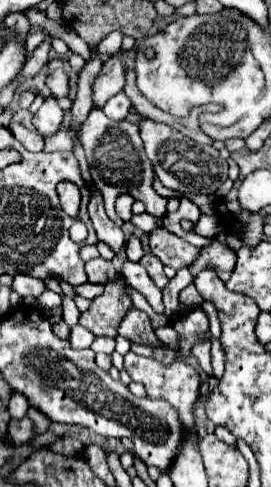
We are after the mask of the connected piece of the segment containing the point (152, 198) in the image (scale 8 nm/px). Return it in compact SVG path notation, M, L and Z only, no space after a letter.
M90 115L88 121L82 125L80 133L82 133L80 135L82 147L86 151L86 159L88 159L88 165L90 165L90 175L104 195L106 213L108 215L112 213L110 215L112 222L119 227L123 224L115 211L116 197L120 193L130 193L134 199L142 201L150 215L156 215L156 217L166 215L166 201L168 199L160 197L152 189L154 171L152 171L152 165L150 165L150 161L144 153L142 139L138 135L138 125L128 123L128 121L110 121L106 115Z

